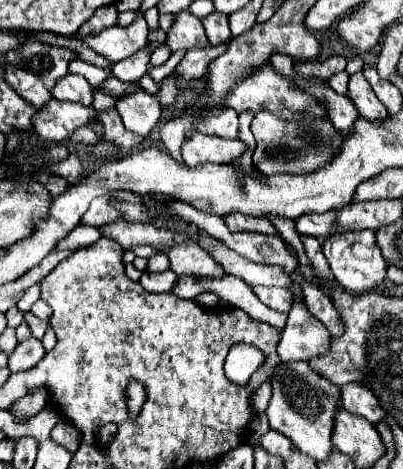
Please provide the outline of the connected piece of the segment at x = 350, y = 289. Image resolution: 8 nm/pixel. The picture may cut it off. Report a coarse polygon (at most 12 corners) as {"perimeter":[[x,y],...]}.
{"perimeter":[[370,229],[334,233],[322,251],[350,295],[380,287],[386,261]]}

